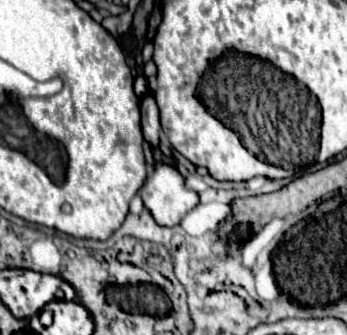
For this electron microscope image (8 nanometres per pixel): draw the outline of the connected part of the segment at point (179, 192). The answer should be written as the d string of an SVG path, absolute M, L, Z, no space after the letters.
M159 163L147 177L139 195L153 221L161 227L179 225L181 217L199 203L197 193L185 189L181 173L175 167Z

